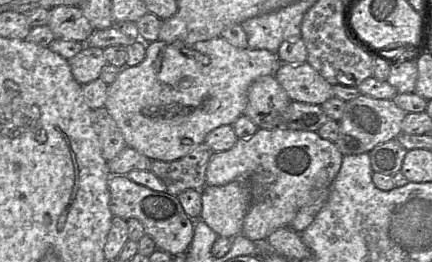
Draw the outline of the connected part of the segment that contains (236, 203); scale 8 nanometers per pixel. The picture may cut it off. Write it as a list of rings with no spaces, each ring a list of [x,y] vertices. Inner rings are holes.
[[[234,180],[223,186],[205,185],[200,191],[202,201],[200,218],[193,220],[203,221],[209,228],[211,228],[218,235],[218,237],[233,238],[239,233],[241,233],[243,219],[251,202],[251,193],[246,180]]]

